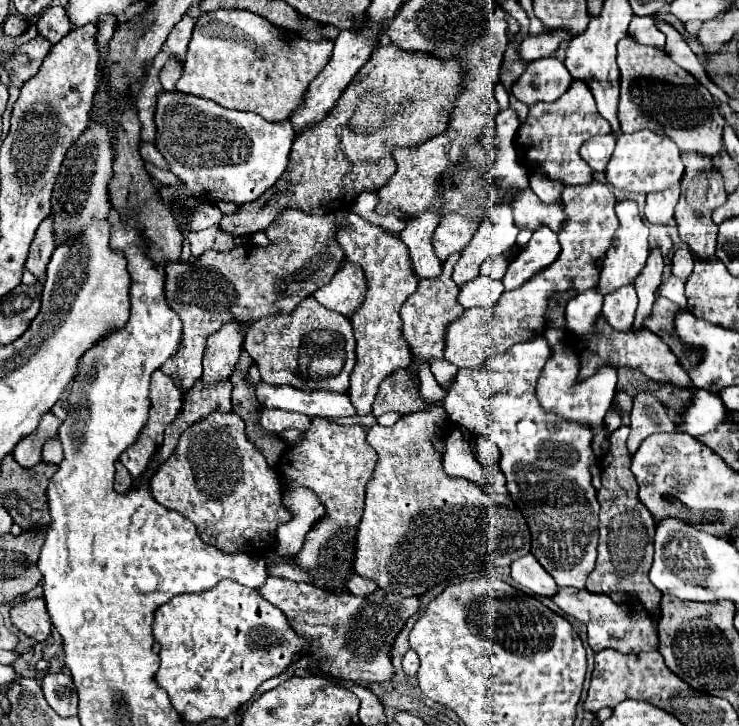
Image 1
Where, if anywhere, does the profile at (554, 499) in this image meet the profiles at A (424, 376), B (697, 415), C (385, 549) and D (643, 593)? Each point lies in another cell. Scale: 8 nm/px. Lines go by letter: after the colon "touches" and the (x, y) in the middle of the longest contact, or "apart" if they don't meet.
A: touches (444, 396)
B: apart
C: touches (525, 521)
D: touches (597, 540)

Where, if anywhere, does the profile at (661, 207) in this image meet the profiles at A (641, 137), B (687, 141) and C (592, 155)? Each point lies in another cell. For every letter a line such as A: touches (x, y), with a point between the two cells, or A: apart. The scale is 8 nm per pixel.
A: touches (663, 187)
B: apart
C: apart

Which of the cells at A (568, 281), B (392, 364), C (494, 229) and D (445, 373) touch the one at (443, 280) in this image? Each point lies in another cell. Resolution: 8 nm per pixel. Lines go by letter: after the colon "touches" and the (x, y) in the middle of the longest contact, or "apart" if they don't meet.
A: touches (446, 328)
B: touches (401, 320)
C: touches (453, 270)
D: touches (435, 357)

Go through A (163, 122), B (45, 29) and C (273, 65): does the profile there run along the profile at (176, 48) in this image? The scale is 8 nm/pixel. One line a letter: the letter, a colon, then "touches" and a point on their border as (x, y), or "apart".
A: apart
B: apart
C: touches (190, 39)

